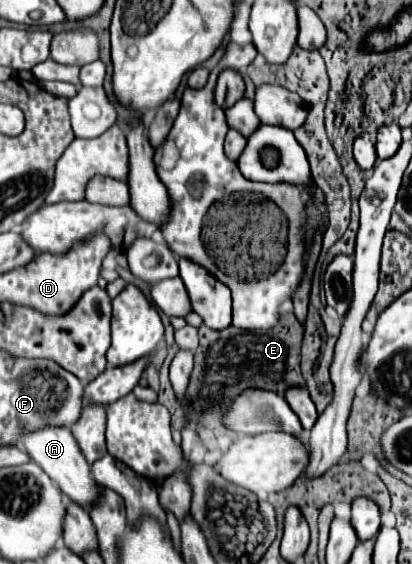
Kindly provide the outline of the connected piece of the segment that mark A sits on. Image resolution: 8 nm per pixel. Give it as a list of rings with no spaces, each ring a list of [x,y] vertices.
[[[45,426],[41,430],[33,430],[29,434],[23,434],[19,440],[19,446],[31,456],[35,464],[39,464],[49,478],[61,488],[65,496],[69,496],[73,502],[81,504],[83,508],[91,506],[97,498],[97,482],[91,478],[89,464],[85,456],[81,454],[71,430],[67,426]]]

